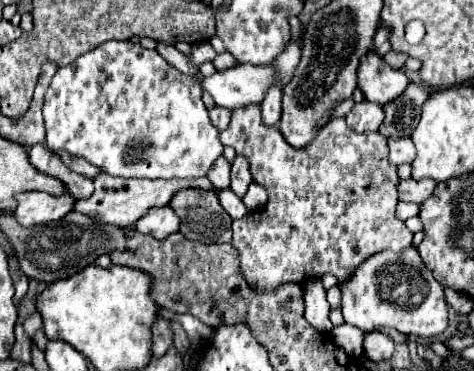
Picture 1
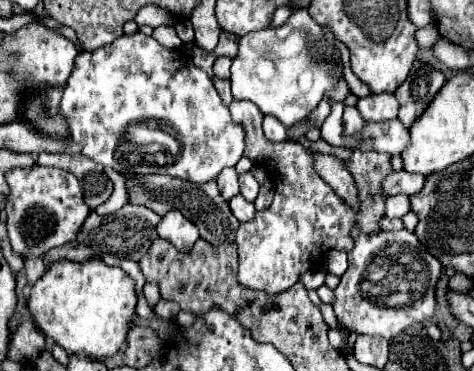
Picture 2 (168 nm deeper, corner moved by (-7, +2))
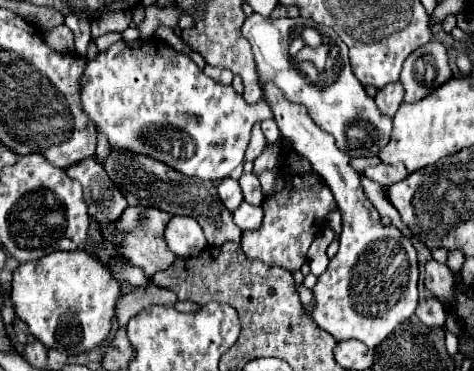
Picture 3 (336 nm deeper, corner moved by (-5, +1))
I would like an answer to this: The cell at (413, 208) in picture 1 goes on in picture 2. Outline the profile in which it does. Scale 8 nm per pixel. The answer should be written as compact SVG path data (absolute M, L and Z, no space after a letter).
M391 196L387 200L387 216L389 218L403 218L411 210L411 202L407 196Z

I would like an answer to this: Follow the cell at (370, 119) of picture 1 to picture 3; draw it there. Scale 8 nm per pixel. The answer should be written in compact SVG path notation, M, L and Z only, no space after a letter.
M395 81L395 83L385 85L385 87L375 95L375 103L377 103L377 107L379 107L381 113L385 113L387 117L393 117L393 115L397 113L397 109L399 109L401 101L403 101L403 95L405 95L403 85L401 85L399 81Z

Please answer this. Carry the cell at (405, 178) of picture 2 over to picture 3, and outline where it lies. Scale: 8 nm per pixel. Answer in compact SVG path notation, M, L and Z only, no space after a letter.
M379 163L375 167L367 167L365 175L369 179L377 181L379 185L391 185L393 181L405 179L409 173L407 173L405 165L385 165L385 163Z

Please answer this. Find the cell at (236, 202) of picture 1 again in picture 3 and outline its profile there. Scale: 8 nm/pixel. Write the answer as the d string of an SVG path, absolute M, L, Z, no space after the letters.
M241 203L237 211L233 211L233 219L235 219L235 225L241 227L243 231L253 231L253 229L259 229L261 227L261 221L263 221L263 209L261 207L253 207L249 203Z

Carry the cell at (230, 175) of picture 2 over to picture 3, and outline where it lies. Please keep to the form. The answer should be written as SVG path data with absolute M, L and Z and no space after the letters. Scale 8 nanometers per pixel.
M223 179L223 183L219 185L219 197L229 211L235 211L243 201L239 183L235 179Z

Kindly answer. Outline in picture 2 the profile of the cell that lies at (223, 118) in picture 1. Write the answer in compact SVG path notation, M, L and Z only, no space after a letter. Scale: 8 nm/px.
M215 78L213 80L213 84L215 84L215 88L217 88L217 92L219 92L219 96L221 96L221 100L223 100L223 104L231 104L231 100L233 100L233 94L231 94L231 86L229 86L229 80L221 80L221 78Z

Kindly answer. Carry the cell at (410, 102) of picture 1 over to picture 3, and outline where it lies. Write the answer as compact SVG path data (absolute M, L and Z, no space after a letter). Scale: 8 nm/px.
M429 41L427 45L415 49L403 65L401 83L405 87L405 101L415 103L427 97L433 89L441 87L451 79L451 67L447 61L447 51L439 41Z

